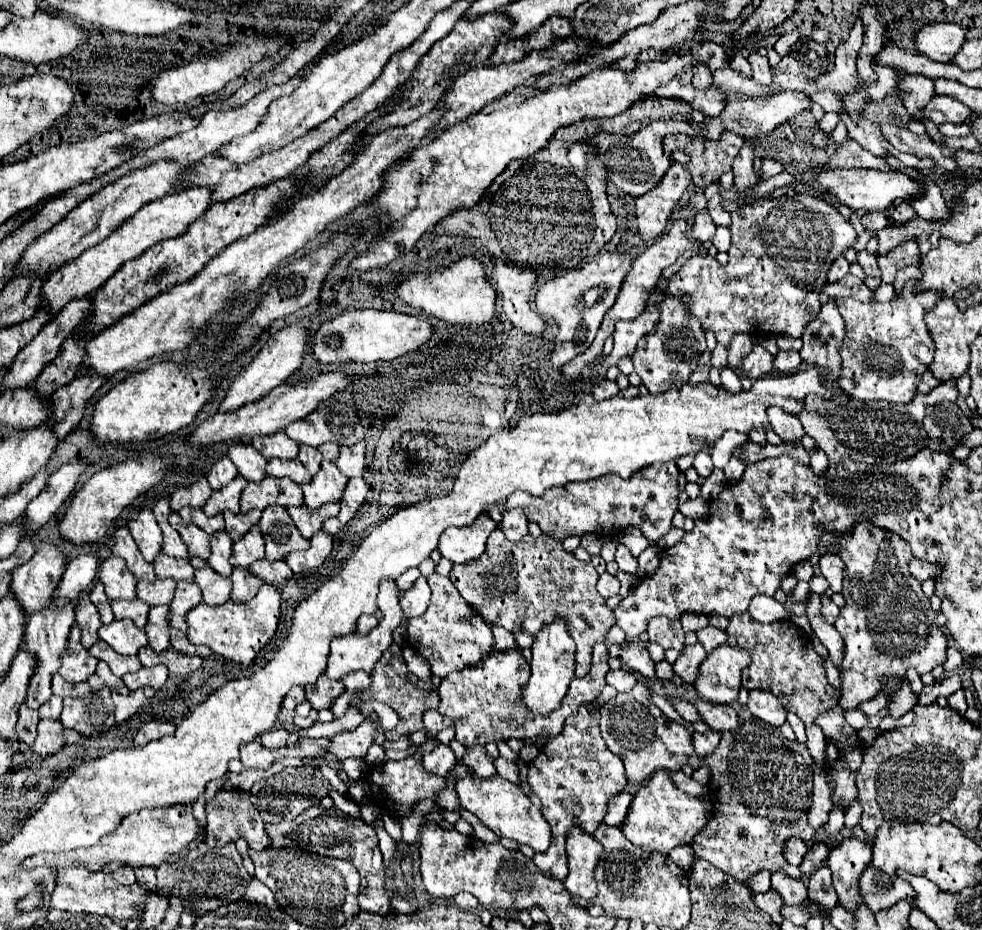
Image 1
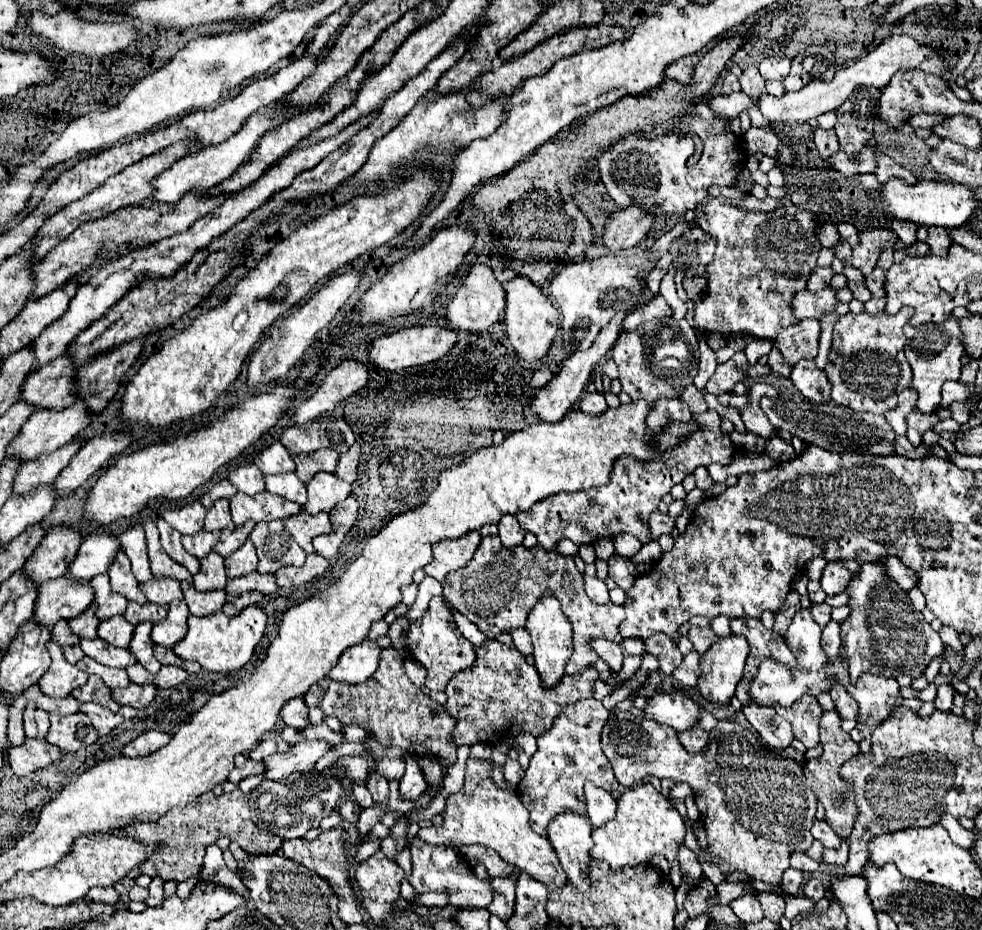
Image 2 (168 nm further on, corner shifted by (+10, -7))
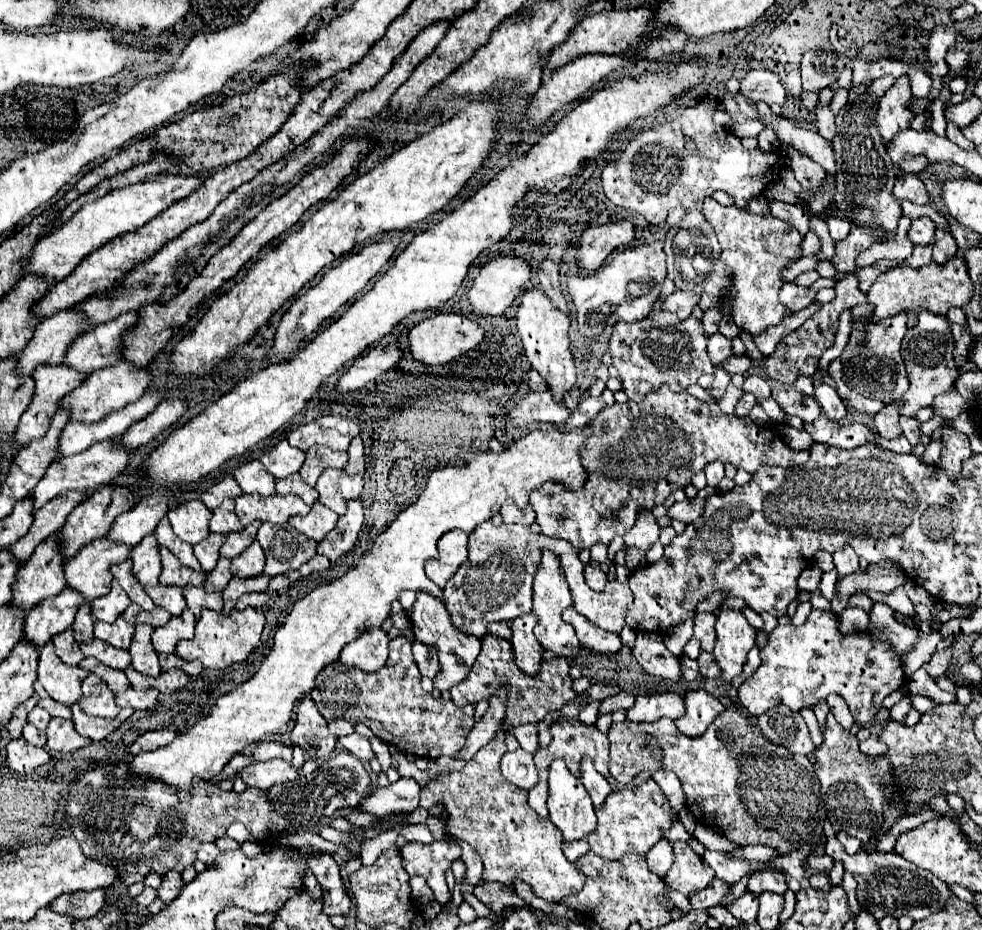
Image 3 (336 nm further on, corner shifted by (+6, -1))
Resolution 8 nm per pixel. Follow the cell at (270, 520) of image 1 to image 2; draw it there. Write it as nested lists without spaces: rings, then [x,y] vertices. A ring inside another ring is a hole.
[[[281,520],[259,522],[249,538],[257,548],[257,572],[261,574],[275,574],[283,566],[305,564],[307,552],[289,536]]]

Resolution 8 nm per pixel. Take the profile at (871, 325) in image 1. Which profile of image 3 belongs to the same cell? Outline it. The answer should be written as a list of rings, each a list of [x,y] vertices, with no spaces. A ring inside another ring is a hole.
[[[869,314],[863,320],[857,320],[849,342],[839,358],[829,364],[829,374],[837,382],[837,392],[849,402],[851,408],[865,414],[877,414],[889,402],[899,402],[905,390],[909,388],[909,374],[901,356],[901,340],[907,332],[907,314],[889,316],[885,320],[875,320]]]

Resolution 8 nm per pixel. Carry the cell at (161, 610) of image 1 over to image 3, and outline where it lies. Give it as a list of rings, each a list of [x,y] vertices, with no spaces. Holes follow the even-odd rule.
[[[139,624],[137,630],[135,630],[135,636],[133,636],[129,654],[133,658],[131,664],[137,666],[137,670],[141,674],[159,676],[161,666],[159,666],[159,660],[157,660],[157,652],[155,652],[155,648],[151,644],[151,632],[153,632],[153,626]]]

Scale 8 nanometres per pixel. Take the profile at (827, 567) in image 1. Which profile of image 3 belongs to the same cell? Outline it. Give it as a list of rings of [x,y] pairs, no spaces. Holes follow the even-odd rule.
[[[847,546],[845,550],[839,550],[837,554],[833,554],[833,564],[835,564],[835,570],[837,570],[837,580],[843,580],[845,576],[853,574],[859,568],[859,558]]]

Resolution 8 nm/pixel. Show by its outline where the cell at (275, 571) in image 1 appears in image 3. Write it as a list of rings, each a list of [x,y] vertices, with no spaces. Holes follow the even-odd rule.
[[[259,574],[257,578],[231,578],[227,588],[223,590],[223,600],[225,600],[223,610],[231,612],[235,608],[237,598],[243,596],[245,592],[263,592],[263,590],[267,590],[269,580],[271,578],[267,574]]]

